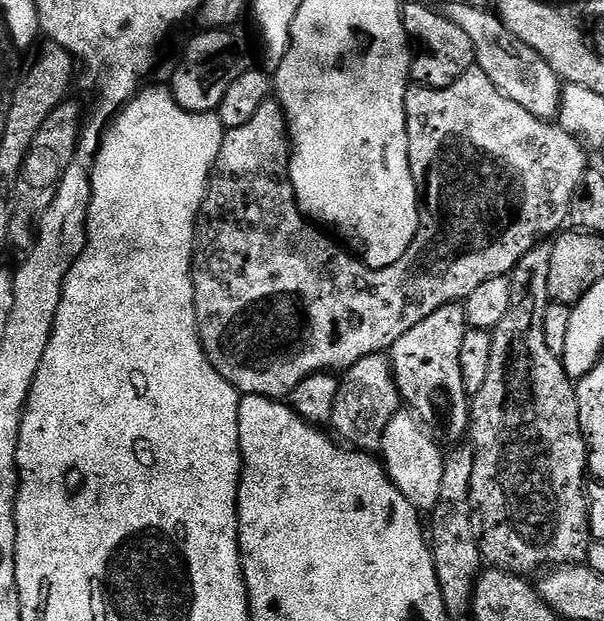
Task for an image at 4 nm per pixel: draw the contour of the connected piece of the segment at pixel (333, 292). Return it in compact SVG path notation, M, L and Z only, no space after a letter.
M479 68L469 70L462 78L455 80L442 90L431 90L416 84L410 85L405 94L405 128L409 141L409 167L411 176L417 185L417 231L411 240L411 248L382 270L363 268L360 261L348 258L350 255L344 249L333 250L334 239L324 238L322 231L316 225L310 224L301 209L297 206L297 198L289 183L289 155L291 143L285 125L285 113L280 102L265 101L247 120L234 130L226 130L225 139L219 148L219 156L215 160L213 170L209 174L209 186L205 189L205 199L201 205L201 213L197 216L197 236L193 252L193 304L197 307L197 337L209 363L242 395L258 394L261 398L274 400L289 396L301 381L307 380L313 374L322 372L344 372L352 368L359 360L372 354L388 351L403 336L403 332L411 332L419 320L427 320L431 312L444 306L460 303L479 284L492 278L508 275L542 241L552 239L562 229L561 226L569 218L569 206L573 202L573 194L582 185L585 174L586 151L577 139L572 138L567 131L561 130L557 124L546 124L540 118L533 118L519 104L507 100L498 93L497 89L486 74Z

